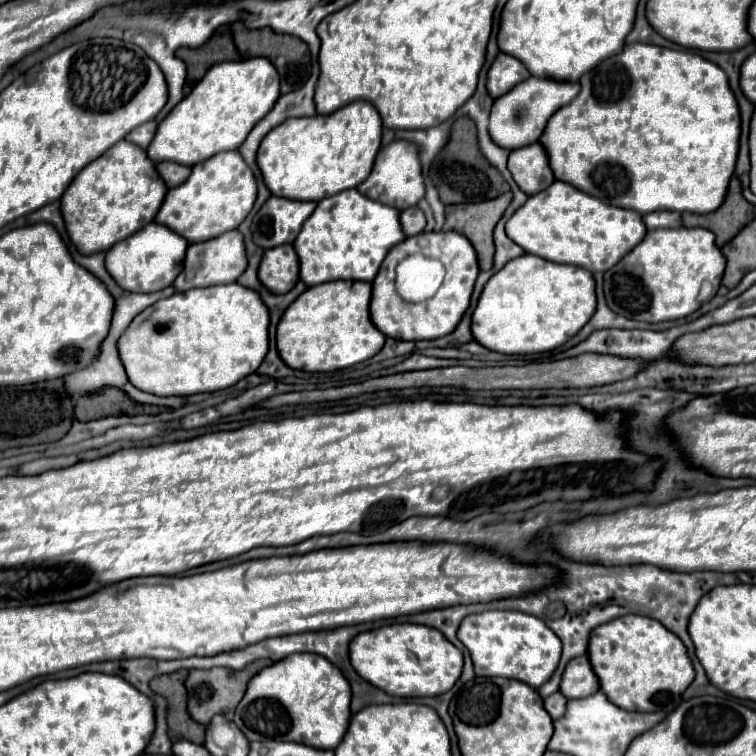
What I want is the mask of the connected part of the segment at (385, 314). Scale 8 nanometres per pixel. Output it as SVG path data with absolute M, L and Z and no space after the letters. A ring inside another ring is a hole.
M421 232L417 236L409 236L397 246L393 246L393 250L389 250L385 262L379 268L377 278L373 280L373 296L371 296L371 306L369 306L371 322L375 324L379 332L395 340L435 340L435 338L447 336L455 330L461 316L469 308L477 274L479 274L477 254L465 236L457 232ZM415 252L425 254L429 258L439 258L447 268L447 276L441 290L431 300L419 302L419 304L405 302L395 290L395 266L405 256L415 254Z

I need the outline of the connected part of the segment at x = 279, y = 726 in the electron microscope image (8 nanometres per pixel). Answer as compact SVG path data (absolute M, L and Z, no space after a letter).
M291 654L289 658L283 658L263 668L249 680L245 696L235 708L233 722L249 738L249 742L271 738L271 740L283 740L283 742L301 742L313 748L335 750L349 726L349 716L351 716L349 702L351 702L349 682L341 674L341 670L337 670L329 660L317 654Z

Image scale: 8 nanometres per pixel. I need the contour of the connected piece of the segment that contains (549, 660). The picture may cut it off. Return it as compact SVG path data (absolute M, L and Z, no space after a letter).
M485 610L461 622L457 638L469 650L477 676L503 676L539 688L551 678L561 658L561 640L537 616L515 610Z

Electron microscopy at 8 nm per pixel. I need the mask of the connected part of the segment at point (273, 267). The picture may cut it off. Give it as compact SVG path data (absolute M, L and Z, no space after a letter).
M291 244L267 250L259 264L259 282L273 294L289 292L299 280L299 262Z

